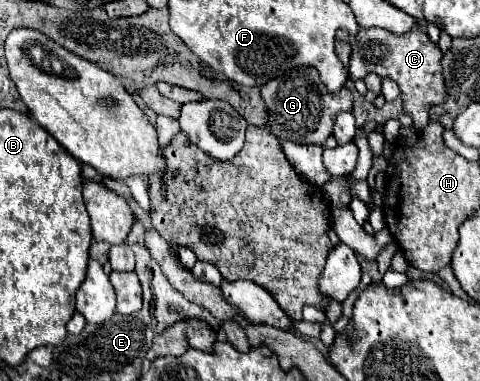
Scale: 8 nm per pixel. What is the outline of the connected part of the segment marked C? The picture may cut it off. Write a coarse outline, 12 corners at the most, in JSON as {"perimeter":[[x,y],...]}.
{"perimeter":[[415,26],[337,32],[353,80],[391,78],[421,132],[447,100],[441,50]]}

